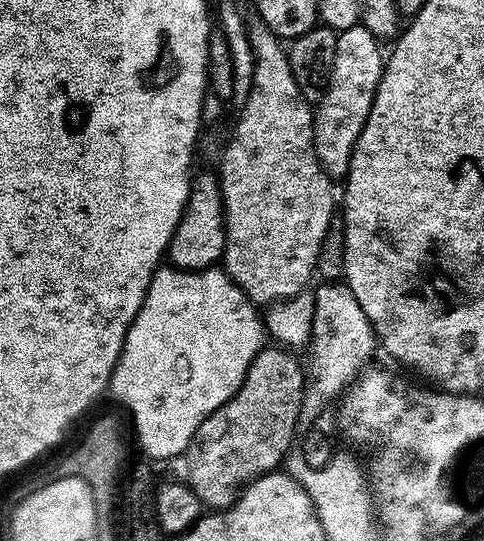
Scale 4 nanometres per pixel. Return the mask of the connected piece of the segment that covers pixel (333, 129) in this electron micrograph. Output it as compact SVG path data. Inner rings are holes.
M362 25L350 27L338 32L338 36L337 53L333 57L331 80L327 86L325 97L319 102L315 111L315 148L317 149L317 157L323 163L323 170L332 177L346 176L347 170L351 167L351 154L356 141L359 140L361 129L371 112L371 106L375 100L375 90L381 81L385 66L384 52L379 52L380 40L376 39L369 29Z

